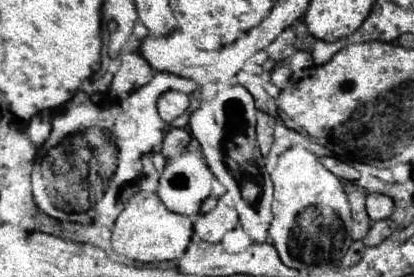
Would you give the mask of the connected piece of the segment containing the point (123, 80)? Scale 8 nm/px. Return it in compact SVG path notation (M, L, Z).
M139 53L121 55L121 65L111 81L111 95L125 97L129 91L145 85L153 75L153 69Z

